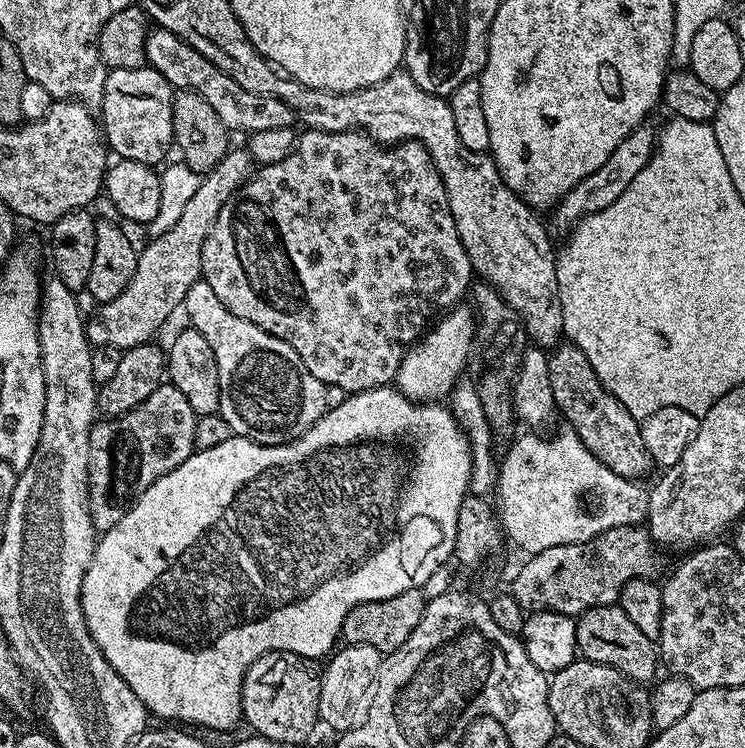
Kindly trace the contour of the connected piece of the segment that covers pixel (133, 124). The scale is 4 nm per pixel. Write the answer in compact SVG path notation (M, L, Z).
M114 68L106 78L106 90L98 112L102 117L105 141L119 159L158 165L160 159L173 147L172 85L158 74L158 70L143 68Z

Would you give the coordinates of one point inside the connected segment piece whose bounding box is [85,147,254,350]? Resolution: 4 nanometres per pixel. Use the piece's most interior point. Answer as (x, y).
(167, 267)

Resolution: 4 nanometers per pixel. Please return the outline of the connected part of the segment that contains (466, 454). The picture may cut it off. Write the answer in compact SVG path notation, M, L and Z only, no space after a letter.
M395 386L371 388L365 392L345 395L343 399L344 401L341 404L333 403L324 416L318 418L318 422L314 422L314 426L310 426L310 430L306 430L306 434L302 434L297 440L289 440L286 444L259 444L246 439L244 436L233 434L226 442L222 442L210 450L193 451L192 456L186 458L186 462L182 462L177 468L170 470L170 474L159 476L141 496L137 496L132 501L131 508L124 513L124 517L97 539L92 561L86 570L86 578L82 578L82 586L80 587L82 614L90 634L96 645L102 650L106 662L110 662L110 666L114 666L114 670L118 670L118 674L124 679L126 686L130 686L130 690L134 690L134 694L138 694L138 698L142 698L142 702L153 717L161 716L164 719L161 721L179 722L184 726L201 724L202 727L213 728L216 732L224 732L227 728L234 727L236 723L240 724L242 720L240 691L243 688L243 678L247 668L260 655L270 651L292 651L296 655L315 658L327 657L337 647L338 641L341 639L340 627L342 622L346 618L346 614L350 614L350 610L354 610L354 606L366 602L378 602L382 598L394 598L394 594L402 594L411 588L423 589L426 578L430 578L430 574L434 574L434 570L445 567L449 563L448 559L450 561L453 559L456 550L456 535L458 534L458 510L462 510L462 502L465 496L469 495L472 472L471 446L455 415L443 403L417 402L406 398Z

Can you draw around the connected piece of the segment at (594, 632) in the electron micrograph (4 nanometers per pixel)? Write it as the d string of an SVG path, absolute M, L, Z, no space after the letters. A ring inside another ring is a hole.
M619 603L607 604L606 606L598 606L586 610L576 620L576 646L579 655L590 662L598 662L610 666L614 670L618 670L622 674L626 674L637 684L647 685L648 680L655 681L656 664L658 668L658 648L650 638L646 638L646 634L642 634L642 630L638 630L638 626L634 626L634 622L630 622L626 610L620 608Z

